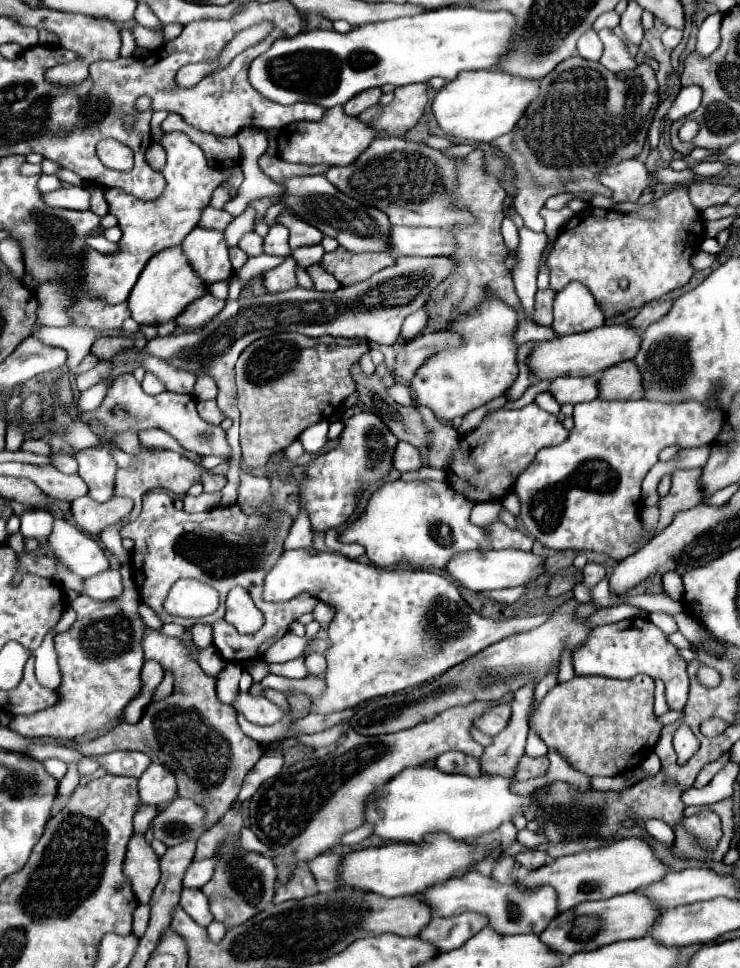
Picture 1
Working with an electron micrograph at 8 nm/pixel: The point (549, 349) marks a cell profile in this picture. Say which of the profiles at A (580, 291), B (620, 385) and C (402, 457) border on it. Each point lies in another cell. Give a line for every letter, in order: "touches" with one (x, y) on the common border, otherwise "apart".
A: touches (582, 332)
B: touches (615, 364)
C: apart

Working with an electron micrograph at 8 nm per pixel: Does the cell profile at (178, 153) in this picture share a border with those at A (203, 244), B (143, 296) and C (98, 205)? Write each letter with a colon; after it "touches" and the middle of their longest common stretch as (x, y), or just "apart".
A: touches (188, 233)
B: touches (144, 267)
C: touches (106, 200)

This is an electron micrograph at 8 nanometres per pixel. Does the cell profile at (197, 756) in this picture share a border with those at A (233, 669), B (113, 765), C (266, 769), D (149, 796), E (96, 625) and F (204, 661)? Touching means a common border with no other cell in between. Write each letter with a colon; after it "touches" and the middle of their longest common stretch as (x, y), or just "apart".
A: touches (218, 696)
B: touches (127, 750)
C: touches (245, 776)
D: touches (170, 772)
E: touches (141, 644)
F: touches (203, 669)

